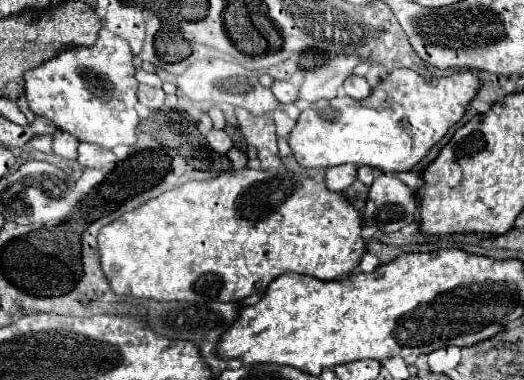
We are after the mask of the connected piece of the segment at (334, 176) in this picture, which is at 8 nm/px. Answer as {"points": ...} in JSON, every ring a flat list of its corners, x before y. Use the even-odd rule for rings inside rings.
{"points":[[341,164,341,166,327,168,327,174,325,174,327,188,333,192,345,192,357,180,357,170,359,166,355,164]]}

